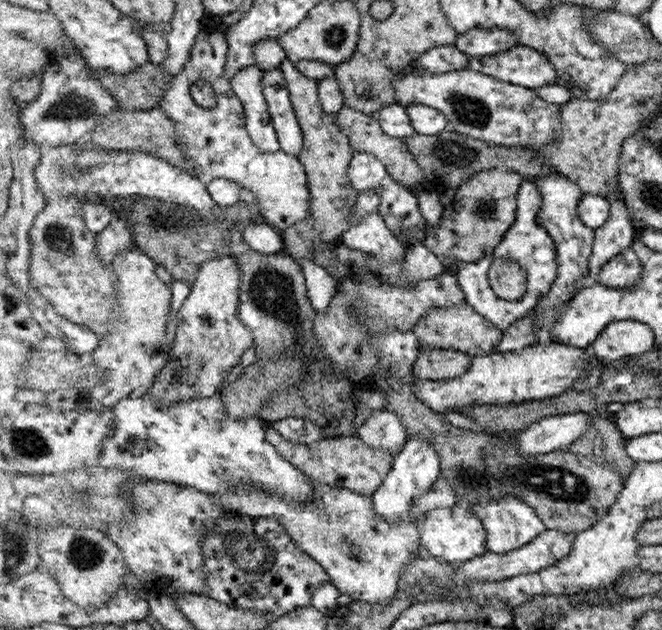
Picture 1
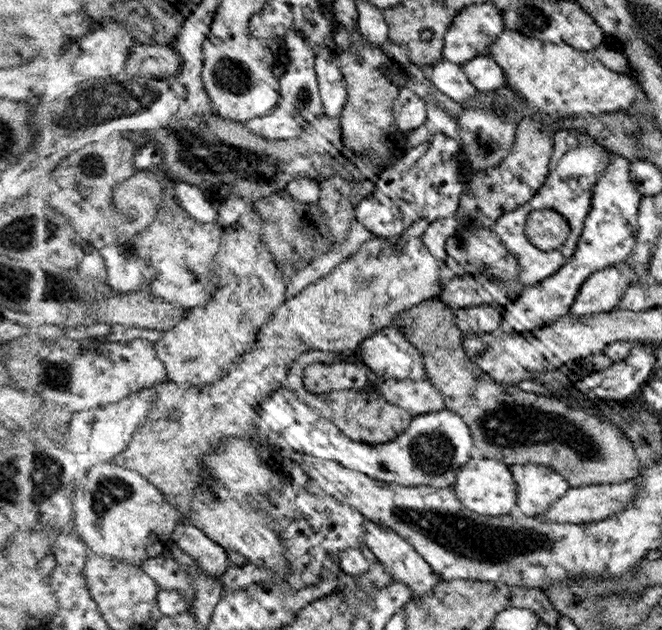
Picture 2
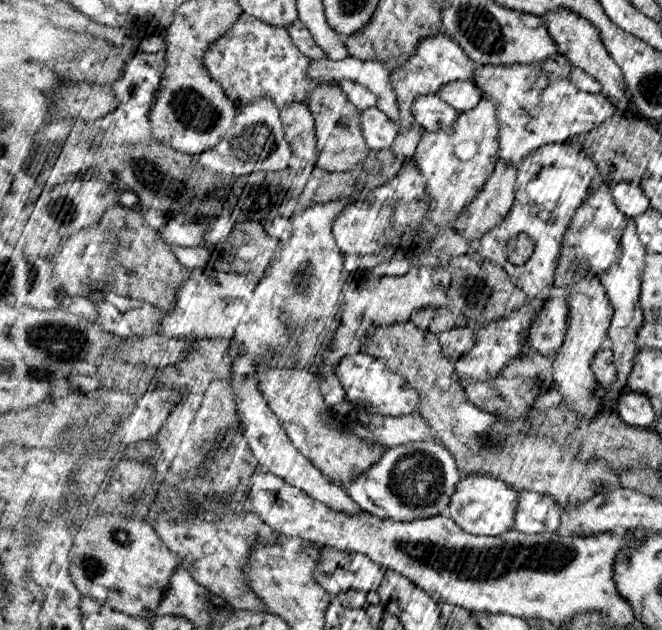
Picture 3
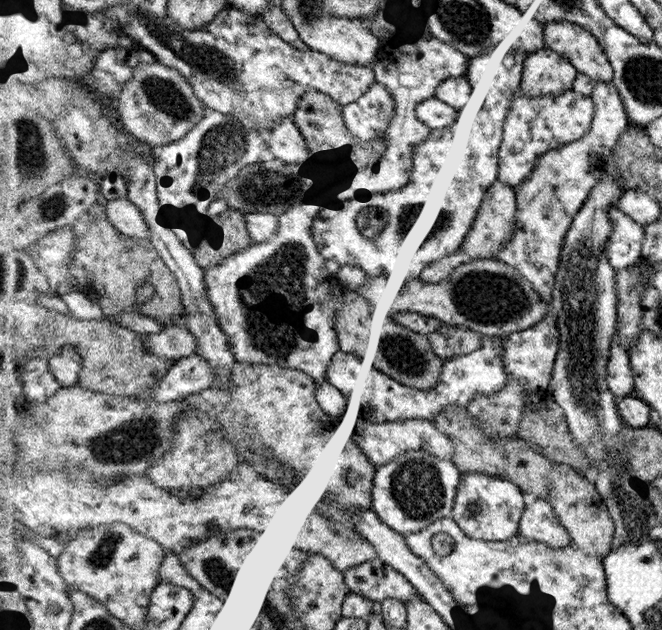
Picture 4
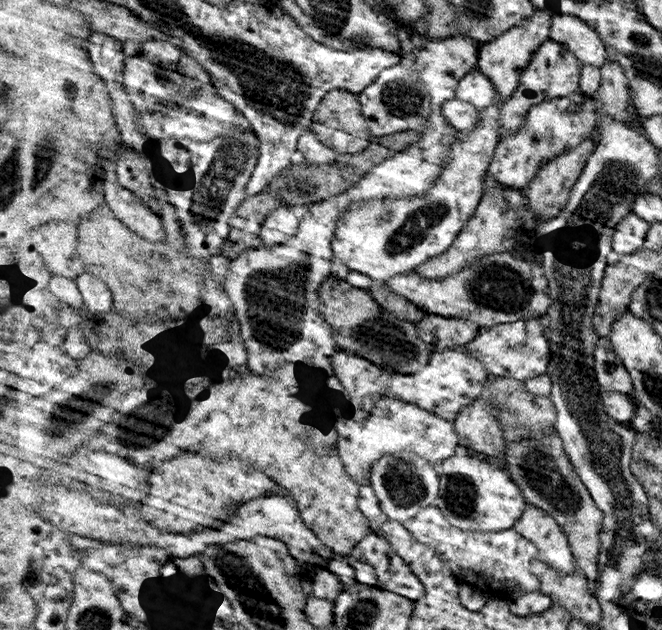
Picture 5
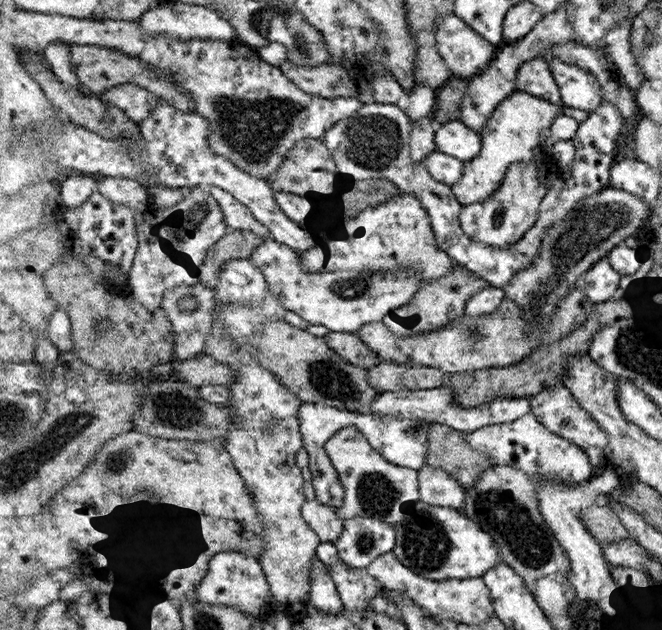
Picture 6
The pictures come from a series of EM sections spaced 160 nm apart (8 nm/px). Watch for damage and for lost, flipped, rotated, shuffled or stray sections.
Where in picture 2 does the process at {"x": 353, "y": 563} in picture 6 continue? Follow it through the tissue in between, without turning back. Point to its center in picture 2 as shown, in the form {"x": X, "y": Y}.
{"x": 430, "y": 451}

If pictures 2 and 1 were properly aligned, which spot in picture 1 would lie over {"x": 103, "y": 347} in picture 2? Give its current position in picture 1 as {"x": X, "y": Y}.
{"x": 67, "y": 414}

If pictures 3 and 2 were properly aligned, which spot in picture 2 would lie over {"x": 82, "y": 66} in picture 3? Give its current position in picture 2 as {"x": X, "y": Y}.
{"x": 114, "y": 24}

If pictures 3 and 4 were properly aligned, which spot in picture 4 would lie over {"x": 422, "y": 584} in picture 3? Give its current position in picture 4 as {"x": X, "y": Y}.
{"x": 431, "y": 588}

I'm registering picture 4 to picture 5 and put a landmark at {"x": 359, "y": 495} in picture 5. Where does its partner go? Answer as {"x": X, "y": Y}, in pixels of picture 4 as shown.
{"x": 369, "y": 511}

